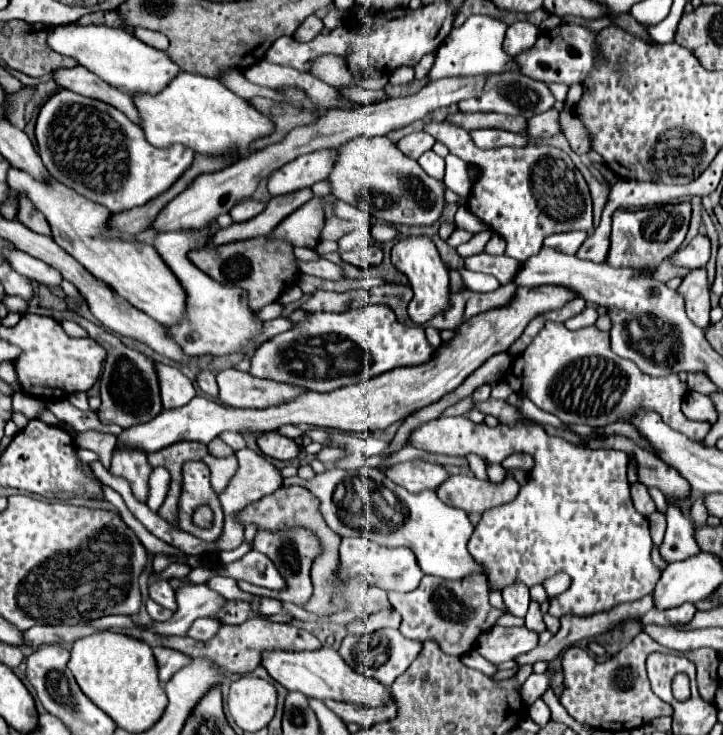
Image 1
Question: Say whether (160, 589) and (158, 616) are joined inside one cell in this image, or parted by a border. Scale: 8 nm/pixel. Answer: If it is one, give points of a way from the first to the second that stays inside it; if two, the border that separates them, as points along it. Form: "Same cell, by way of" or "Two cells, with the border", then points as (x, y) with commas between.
Two cells, with the border (150, 599), (153, 599), (157, 604), (161, 604), (161, 606), (164, 606), (165, 608), (174, 611)

